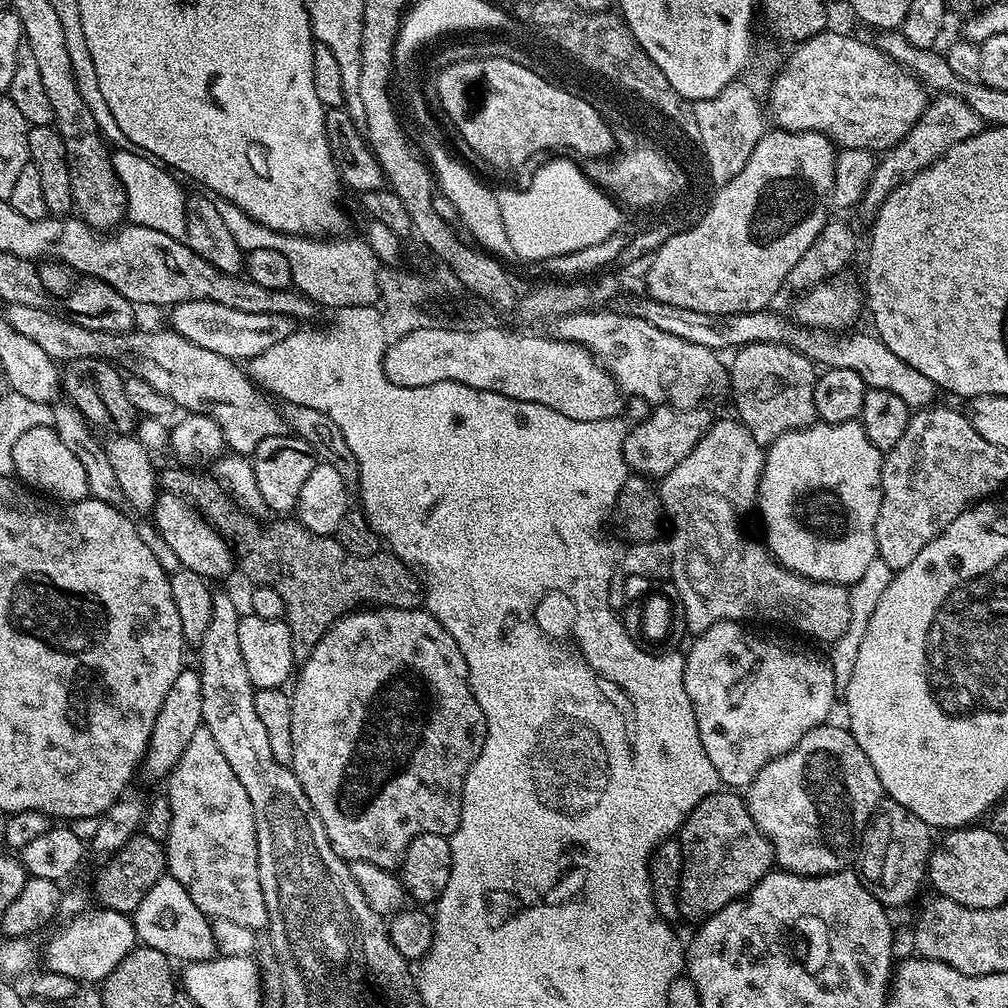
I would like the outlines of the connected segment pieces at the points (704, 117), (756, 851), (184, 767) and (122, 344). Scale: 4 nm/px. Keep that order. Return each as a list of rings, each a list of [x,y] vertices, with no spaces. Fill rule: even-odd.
[[[740,83],[723,88],[712,100],[698,100],[691,105],[698,122],[704,161],[716,186],[730,182],[746,166],[750,154],[754,154],[754,146],[758,146],[766,131],[761,101],[760,104],[756,101],[750,85]]]
[[[721,790],[702,798],[694,810],[680,825],[678,839],[682,846],[682,874],[680,888],[676,892],[679,904],[679,915],[689,916],[695,922],[703,922],[714,915],[718,910],[725,908],[740,896],[745,896],[764,876],[774,868],[772,844],[758,830],[754,818],[748,812],[748,806],[743,795],[732,790]]]
[[[201,726],[191,736],[177,764],[166,777],[166,795],[173,818],[166,839],[166,872],[174,877],[194,898],[194,906],[204,911],[205,916],[217,921],[229,920],[240,928],[267,929],[265,896],[258,882],[258,842],[254,826],[254,806],[250,806],[250,797],[242,782],[238,782],[238,774],[230,770],[230,762],[226,762],[222,750],[218,750],[218,742],[214,742],[214,734]]]
[[[10,304],[2,315],[18,334],[38,342],[46,354],[57,362],[67,362],[74,358],[98,358],[113,361],[114,356],[129,356],[136,363],[135,371],[158,394],[172,400],[177,409],[185,413],[206,414],[218,422],[224,435],[225,445],[233,453],[251,454],[258,442],[266,438],[285,435],[284,413],[271,404],[273,401],[254,383],[251,376],[237,361],[222,357],[211,350],[203,349],[171,330],[165,332],[99,332],[83,328],[71,318],[55,316],[48,308]]]

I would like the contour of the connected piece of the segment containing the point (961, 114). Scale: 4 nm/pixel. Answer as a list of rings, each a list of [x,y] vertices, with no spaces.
[[[933,95],[929,99],[928,107],[920,115],[915,126],[904,135],[904,139],[899,140],[893,148],[887,149],[877,159],[876,169],[868,183],[867,191],[864,192],[864,199],[858,205],[859,211],[875,214],[882,206],[882,202],[886,202],[888,195],[899,184],[903,184],[915,172],[928,168],[938,158],[942,158],[946,154],[946,150],[950,150],[950,146],[983,132],[985,127],[984,119],[978,114],[974,114],[974,110],[970,110],[970,106],[966,106],[966,102],[961,96]]]

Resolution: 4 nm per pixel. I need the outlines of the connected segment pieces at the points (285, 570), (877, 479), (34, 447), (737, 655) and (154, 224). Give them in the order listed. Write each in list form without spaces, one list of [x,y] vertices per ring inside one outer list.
[[[176,466],[180,468],[163,468],[158,472],[158,484],[163,491],[174,494],[183,500],[189,500],[193,506],[211,524],[215,532],[220,533],[232,549],[235,567],[253,585],[261,588],[275,590],[282,597],[284,603],[283,619],[290,630],[292,643],[292,659],[297,665],[306,662],[318,646],[318,642],[326,634],[326,630],[341,616],[349,612],[363,609],[365,606],[377,608],[419,608],[421,607],[424,590],[422,580],[413,569],[403,564],[398,557],[391,554],[377,554],[375,556],[355,556],[342,546],[335,535],[323,536],[314,534],[314,530],[307,528],[296,518],[276,518],[273,524],[260,524],[257,517],[245,512],[236,505],[236,501],[229,496],[224,485],[216,479],[215,475],[208,476],[204,470],[197,470],[192,466]]]
[[[817,422],[802,430],[794,430],[790,434],[782,434],[774,443],[767,445],[764,454],[764,469],[760,479],[760,495],[758,497],[758,516],[764,523],[763,543],[766,545],[772,557],[779,562],[782,567],[789,568],[799,576],[804,576],[807,580],[817,580],[823,584],[842,584],[851,586],[866,574],[866,566],[870,562],[877,560],[876,555],[876,523],[880,517],[880,507],[882,506],[882,466],[884,465],[884,456],[866,438],[863,426],[858,422],[851,424],[825,424]]]
[[[30,426],[26,434],[14,442],[12,470],[27,487],[57,502],[89,499],[86,470],[82,470],[82,462],[74,458],[74,453],[64,445],[62,438],[58,438],[55,428],[51,426]]]
[[[723,620],[710,630],[699,633],[692,649],[684,656],[684,685],[694,706],[698,734],[704,743],[706,758],[714,762],[721,785],[732,790],[744,790],[774,758],[786,754],[810,729],[829,719],[832,703],[838,700],[831,663],[808,652],[795,652],[784,644],[763,640],[747,632],[743,623]]]
[[[116,150],[111,153],[111,158],[114,174],[118,174],[120,185],[124,187],[126,194],[127,219],[150,230],[183,234],[186,230],[188,201],[186,192],[180,189],[181,181],[167,167],[161,166],[155,159],[136,150],[133,152]]]

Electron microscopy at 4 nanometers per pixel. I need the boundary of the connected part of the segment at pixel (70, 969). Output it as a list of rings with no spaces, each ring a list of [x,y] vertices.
[[[96,906],[85,910],[79,916],[67,921],[65,928],[60,928],[52,936],[48,949],[43,949],[42,964],[47,971],[54,974],[66,974],[66,978],[74,978],[78,982],[96,980],[103,982],[106,977],[137,947],[136,927],[132,925],[129,913],[110,910]]]

